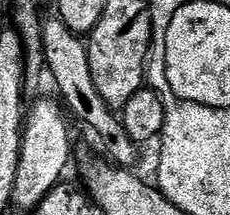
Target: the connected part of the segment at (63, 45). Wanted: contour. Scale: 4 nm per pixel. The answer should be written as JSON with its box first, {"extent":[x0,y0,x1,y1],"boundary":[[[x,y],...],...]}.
{"extent":[42,19,139,170],"boundary":[[[47,19],[42,25],[42,58],[48,69],[48,76],[54,79],[59,92],[57,95],[68,109],[69,115],[71,117],[74,115],[80,123],[87,124],[98,135],[99,142],[106,147],[105,155],[117,167],[123,170],[133,169],[135,167],[133,164],[138,160],[139,145],[128,136],[121,119],[97,93],[96,86],[92,83],[92,72],[88,66],[88,50],[83,37],[69,29],[63,20]]]}

